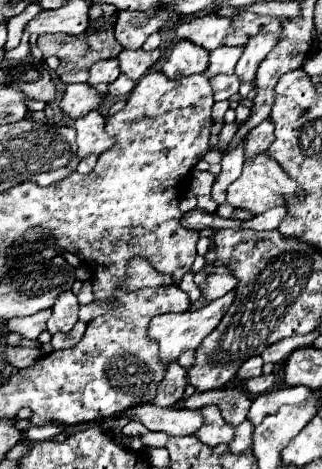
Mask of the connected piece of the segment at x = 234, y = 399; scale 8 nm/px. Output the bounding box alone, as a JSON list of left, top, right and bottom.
[183,388,251,426]

